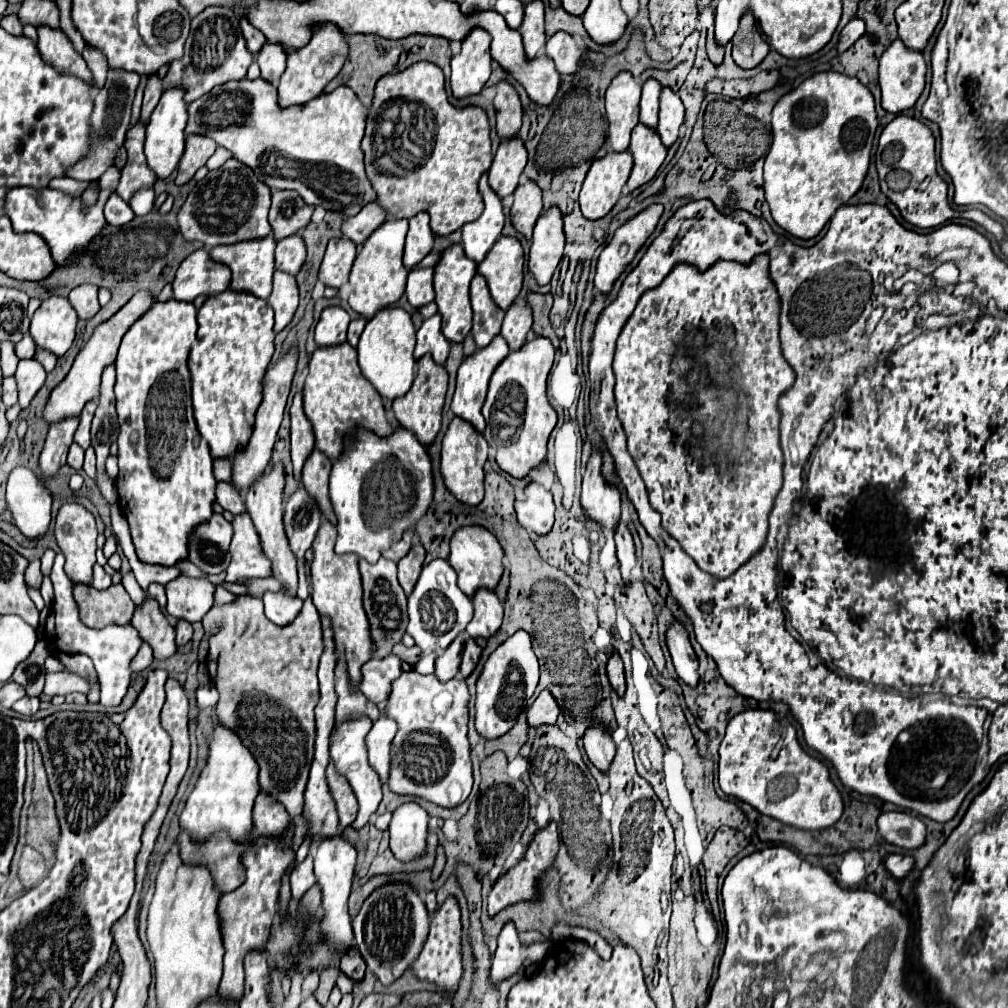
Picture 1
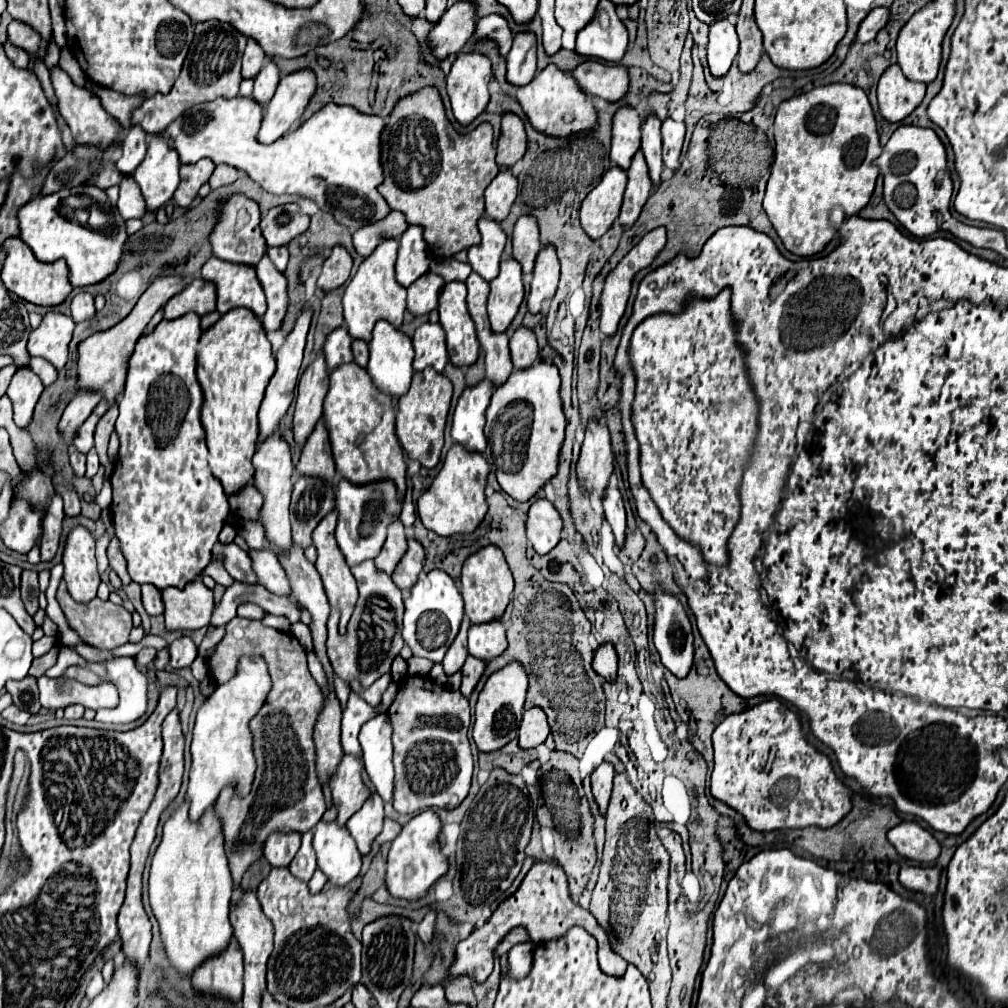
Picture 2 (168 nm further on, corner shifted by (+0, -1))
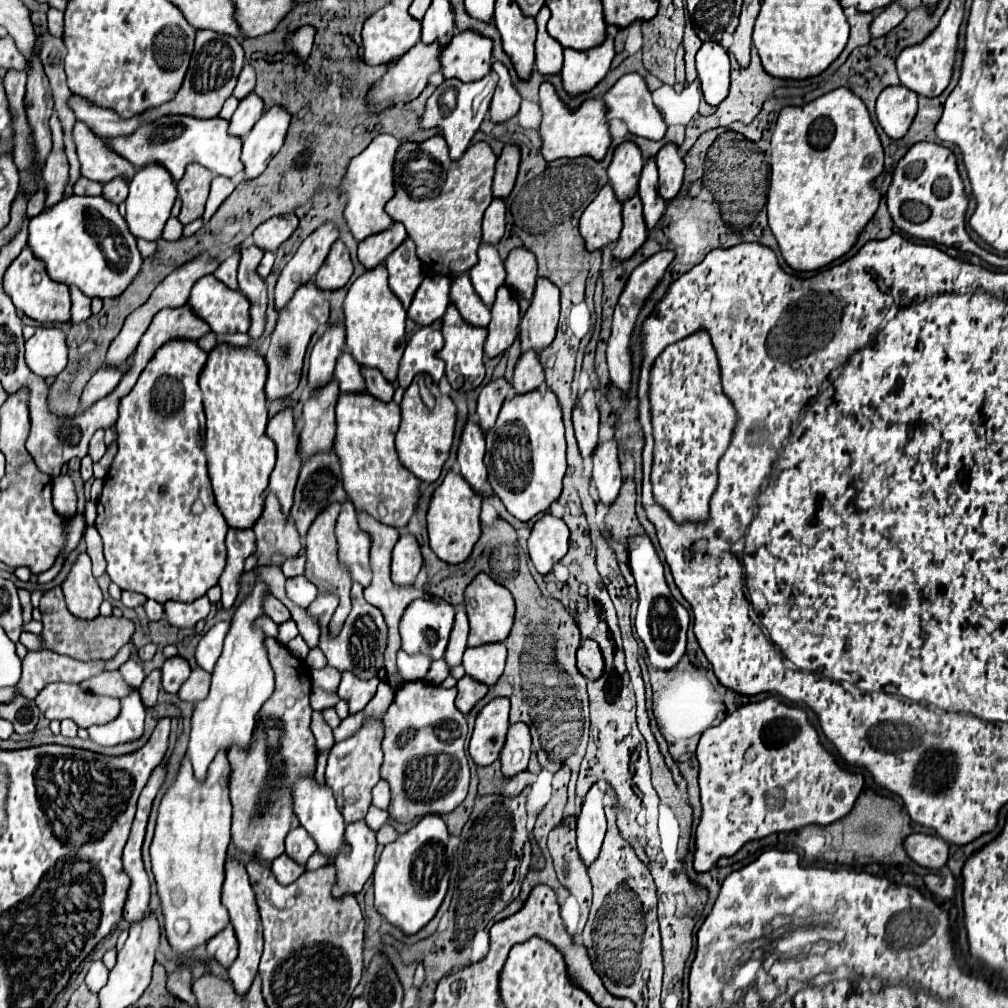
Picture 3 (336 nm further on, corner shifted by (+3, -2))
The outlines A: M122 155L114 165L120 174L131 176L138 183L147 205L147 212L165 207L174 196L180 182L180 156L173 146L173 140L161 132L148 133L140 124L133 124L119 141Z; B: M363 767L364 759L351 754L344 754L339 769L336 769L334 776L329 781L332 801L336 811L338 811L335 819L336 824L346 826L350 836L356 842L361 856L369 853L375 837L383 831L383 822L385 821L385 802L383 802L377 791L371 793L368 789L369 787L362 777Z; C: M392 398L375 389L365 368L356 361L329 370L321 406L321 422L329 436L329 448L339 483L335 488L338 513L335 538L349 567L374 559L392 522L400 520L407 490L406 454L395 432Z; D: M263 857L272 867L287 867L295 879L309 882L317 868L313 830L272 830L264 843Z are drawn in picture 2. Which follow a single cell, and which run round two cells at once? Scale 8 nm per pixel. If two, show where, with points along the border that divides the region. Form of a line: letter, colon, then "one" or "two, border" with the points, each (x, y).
A: two, border (149, 133), (146, 138), (145, 154), (131, 175)
B: two, border (370, 792), (363, 804), (345, 825)
C: two, border (340, 477), (356, 483), (387, 477), (395, 483), (398, 493), (403, 496)
D: two, border (303, 832), (299, 847), (287, 866)

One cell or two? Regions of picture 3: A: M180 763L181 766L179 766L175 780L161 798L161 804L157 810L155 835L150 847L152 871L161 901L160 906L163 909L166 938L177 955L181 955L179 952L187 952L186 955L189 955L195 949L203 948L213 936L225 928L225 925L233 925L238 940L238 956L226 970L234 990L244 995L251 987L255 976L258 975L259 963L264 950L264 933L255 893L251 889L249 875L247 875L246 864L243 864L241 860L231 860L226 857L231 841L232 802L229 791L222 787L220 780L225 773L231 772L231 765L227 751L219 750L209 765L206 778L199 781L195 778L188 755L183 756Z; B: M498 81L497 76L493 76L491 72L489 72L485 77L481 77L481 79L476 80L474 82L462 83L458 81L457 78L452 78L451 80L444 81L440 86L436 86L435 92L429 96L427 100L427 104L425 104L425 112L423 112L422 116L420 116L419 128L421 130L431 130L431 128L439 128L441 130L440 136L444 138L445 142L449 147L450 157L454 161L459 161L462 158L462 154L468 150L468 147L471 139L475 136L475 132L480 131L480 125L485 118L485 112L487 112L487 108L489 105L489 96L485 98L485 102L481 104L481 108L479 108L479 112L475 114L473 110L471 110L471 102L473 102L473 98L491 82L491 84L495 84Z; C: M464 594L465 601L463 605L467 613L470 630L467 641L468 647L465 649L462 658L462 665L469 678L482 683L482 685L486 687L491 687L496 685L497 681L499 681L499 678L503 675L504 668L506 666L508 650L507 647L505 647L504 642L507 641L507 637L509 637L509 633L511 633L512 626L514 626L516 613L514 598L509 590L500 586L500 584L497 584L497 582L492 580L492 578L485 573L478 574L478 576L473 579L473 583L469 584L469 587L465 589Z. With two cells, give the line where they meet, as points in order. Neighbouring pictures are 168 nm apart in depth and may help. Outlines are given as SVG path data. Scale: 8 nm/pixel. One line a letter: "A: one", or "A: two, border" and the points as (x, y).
A: two, border (226, 857), (223, 864), (224, 877), (220, 893), (221, 903), (227, 910), (230, 923)
B: one
C: two, border (503, 643), (492, 642), (468, 647)

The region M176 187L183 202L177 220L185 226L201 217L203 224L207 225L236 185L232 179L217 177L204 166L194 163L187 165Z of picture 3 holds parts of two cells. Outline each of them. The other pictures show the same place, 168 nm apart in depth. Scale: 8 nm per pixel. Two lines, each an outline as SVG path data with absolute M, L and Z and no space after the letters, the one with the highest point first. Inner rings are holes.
M188 164L180 182L176 182L183 205L177 220L183 226L203 217L214 175L204 166Z
M214 175L213 181L210 187L210 194L207 199L204 213L203 213L203 224L207 225L217 212L217 209L221 207L221 204L227 200L228 196L230 196L235 190L236 185L232 179L225 178L225 177L217 177Z

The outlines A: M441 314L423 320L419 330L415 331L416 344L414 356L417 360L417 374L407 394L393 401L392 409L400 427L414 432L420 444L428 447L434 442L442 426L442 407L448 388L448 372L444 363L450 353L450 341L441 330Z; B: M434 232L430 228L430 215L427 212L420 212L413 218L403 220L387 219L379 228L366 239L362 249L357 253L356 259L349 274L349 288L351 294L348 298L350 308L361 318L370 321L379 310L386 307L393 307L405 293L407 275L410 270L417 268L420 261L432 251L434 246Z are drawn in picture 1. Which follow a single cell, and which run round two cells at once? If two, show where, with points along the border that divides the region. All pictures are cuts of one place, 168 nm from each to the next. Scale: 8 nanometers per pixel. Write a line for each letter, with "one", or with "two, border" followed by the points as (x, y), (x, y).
A: two, border (417, 361), (423, 355), (429, 354), (437, 363), (443, 365)
B: two, border (409, 219), (402, 250), (402, 263), (408, 271)

